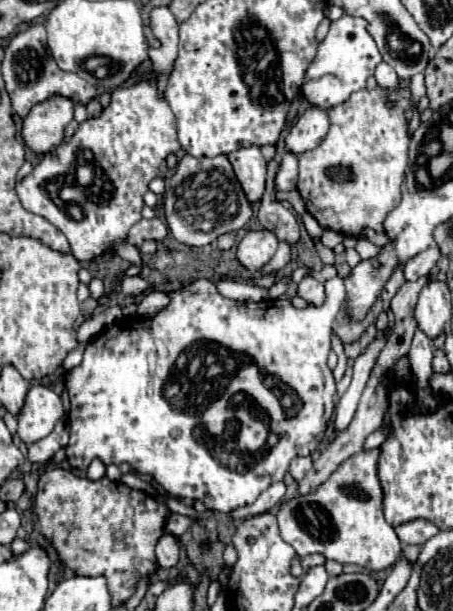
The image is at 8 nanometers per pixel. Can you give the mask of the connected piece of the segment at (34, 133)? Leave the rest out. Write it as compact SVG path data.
M54 96L30 110L22 124L22 140L34 154L48 154L62 144L64 128L74 118L74 104Z

